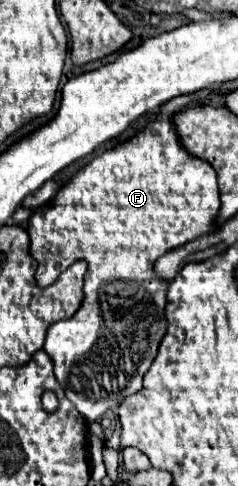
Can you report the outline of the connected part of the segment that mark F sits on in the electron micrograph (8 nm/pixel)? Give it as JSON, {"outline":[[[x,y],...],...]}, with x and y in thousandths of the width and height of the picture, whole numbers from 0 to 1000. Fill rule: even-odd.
{"outline":[[[845,193],[761,198],[685,214],[676,230],[618,255],[618,263],[483,305],[399,321],[298,370],[282,370],[273,383],[256,383],[214,416],[155,428],[113,457],[113,477],[130,490],[122,519],[164,543],[147,564],[164,588],[223,584],[231,572],[315,535],[366,535],[374,543],[349,588],[349,626],[290,658],[214,667],[181,712],[181,720],[223,737],[239,786],[265,794],[273,815],[315,831],[366,872],[416,864],[450,844],[483,844],[525,815],[576,807],[592,798],[601,770],[626,761],[660,728],[668,704],[702,675],[702,584],[651,572],[651,535],[702,514],[752,510],[777,498],[903,473],[903,444],[920,432],[912,358],[870,329],[803,321],[752,300],[744,276],[710,251],[727,222],[769,222],[828,202],[845,202]]]}

